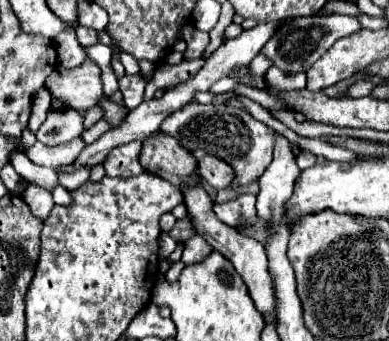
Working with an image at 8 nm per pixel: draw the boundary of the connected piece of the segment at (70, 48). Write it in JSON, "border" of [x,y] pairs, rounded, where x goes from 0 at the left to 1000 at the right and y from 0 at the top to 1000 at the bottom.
{"border":[[[190,88],[144,106],[144,152],[149,152],[149,188],[159,199],[201,199],[221,182],[221,152],[206,135]]]}

